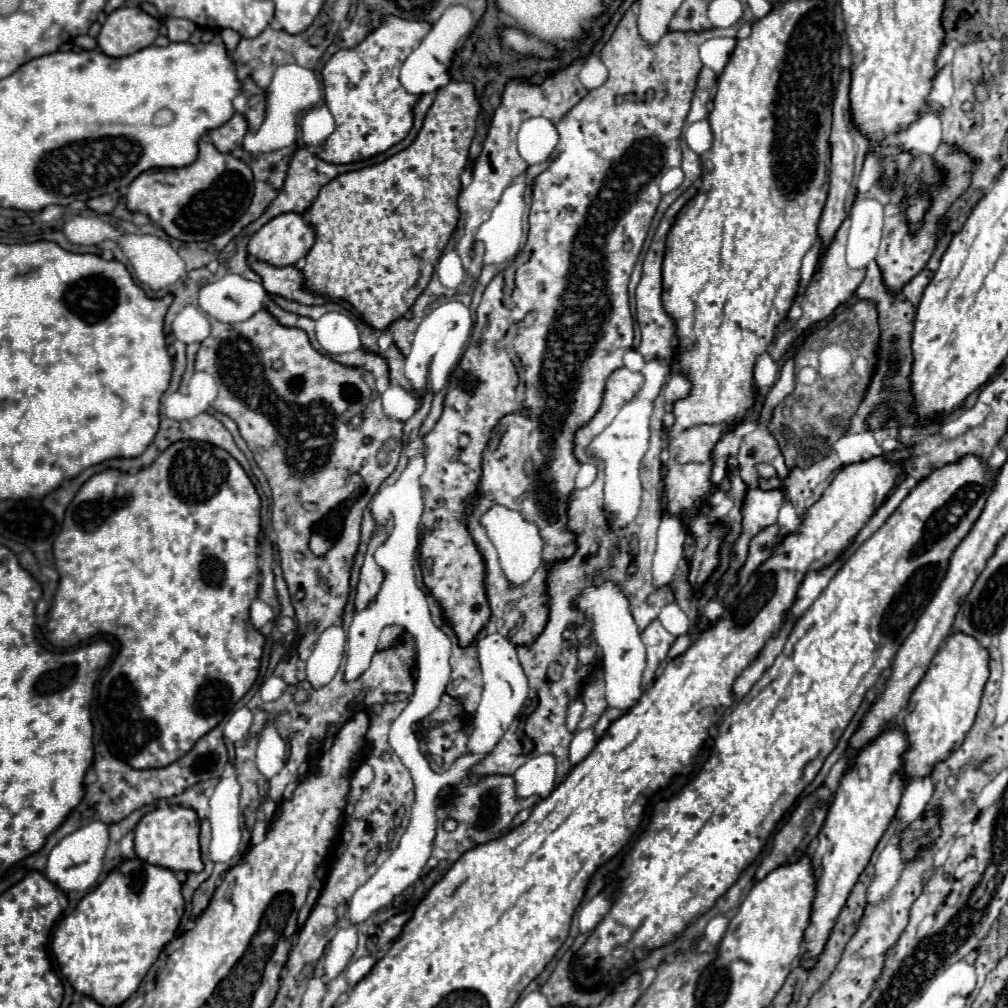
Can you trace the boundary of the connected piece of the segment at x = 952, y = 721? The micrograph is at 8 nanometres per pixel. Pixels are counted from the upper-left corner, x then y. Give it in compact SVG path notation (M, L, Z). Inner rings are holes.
M950 633L944 645L938 649L936 657L930 661L926 675L916 685L908 701L910 713L904 715L904 727L910 743L910 749L904 755L904 767L910 779L928 775L936 763L944 761L952 751L962 745L964 735L974 723L988 677L988 649L980 645L976 637L968 637L968 633Z

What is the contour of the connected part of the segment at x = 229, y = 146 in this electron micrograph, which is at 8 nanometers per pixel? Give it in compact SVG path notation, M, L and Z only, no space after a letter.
M234 113L224 125L210 129L208 139L214 143L214 147L222 153L230 153L232 149L242 145L242 139L248 131L248 123L240 113Z

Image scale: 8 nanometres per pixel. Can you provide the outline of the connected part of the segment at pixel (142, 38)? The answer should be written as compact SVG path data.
M120 7L112 11L98 35L98 49L108 57L128 57L150 47L158 37L158 19L140 7Z

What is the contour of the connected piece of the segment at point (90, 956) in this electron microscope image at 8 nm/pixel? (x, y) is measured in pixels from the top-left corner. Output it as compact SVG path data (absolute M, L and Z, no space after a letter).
M138 857L124 859L118 869L108 873L106 879L78 903L72 915L64 917L56 925L52 937L52 951L56 955L62 975L72 983L76 991L90 995L104 1007L122 1005L140 987L140 981L158 959L164 945L176 935L182 913L182 885L176 879L174 871L160 865L150 865Z

